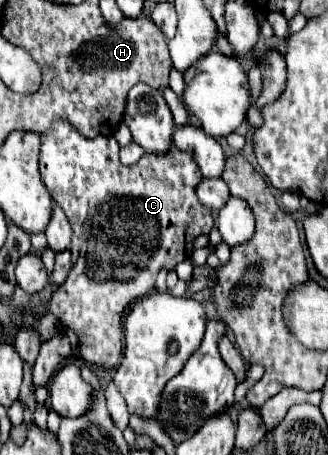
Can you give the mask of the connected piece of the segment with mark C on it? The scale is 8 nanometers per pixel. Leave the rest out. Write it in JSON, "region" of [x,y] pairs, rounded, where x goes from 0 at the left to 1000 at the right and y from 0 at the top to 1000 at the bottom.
{"region":[[[165,264],[159,268],[159,281],[128,290],[122,295],[122,382],[128,382],[128,400],[134,409],[146,413],[159,440],[171,444],[171,453],[183,453],[226,505],[220,514],[220,593],[207,602],[207,615],[177,629],[171,642],[159,642],[159,655],[140,673],[140,681],[152,681],[159,690],[177,695],[183,703],[183,716],[189,716],[189,730],[213,743],[220,752],[220,765],[226,774],[287,813],[299,818],[341,818],[366,791],[372,791],[372,774],[378,774],[378,725],[372,725],[372,690],[378,681],[439,655],[445,646],[457,646],[470,637],[470,620],[476,620],[476,607],[494,589],[506,589],[512,598],[537,589],[543,576],[567,571],[573,567],[573,549],[585,554],[585,532],[598,519],[610,514],[628,514],[652,501],[652,475],[646,475],[646,462],[634,462],[622,448],[610,448],[604,431],[598,431],[598,409],[604,400],[616,396],[616,382],[604,374],[604,360],[579,347],[579,338],[543,330],[543,325],[524,325],[512,338],[439,338],[409,365],[372,365],[372,356],[360,352],[360,312],[348,299],[299,299],[287,308],[268,308],[268,303],[250,303],[250,295],[238,295],[238,286],[207,268],[207,264]]]}

